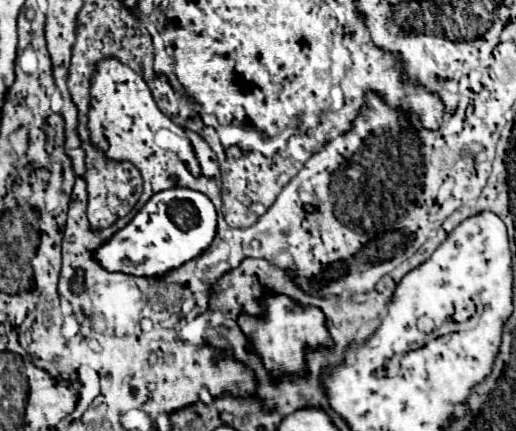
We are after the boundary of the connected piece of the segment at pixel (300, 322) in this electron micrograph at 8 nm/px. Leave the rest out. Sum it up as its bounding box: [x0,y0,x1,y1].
[239,295,331,377]

